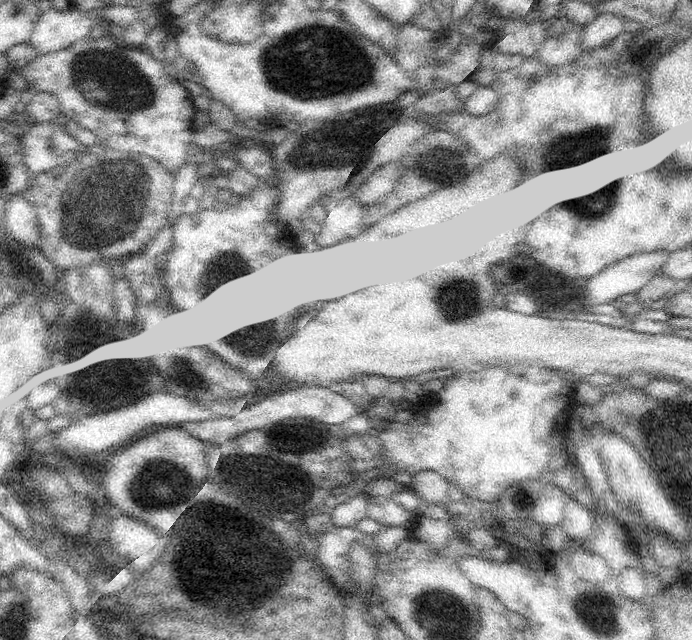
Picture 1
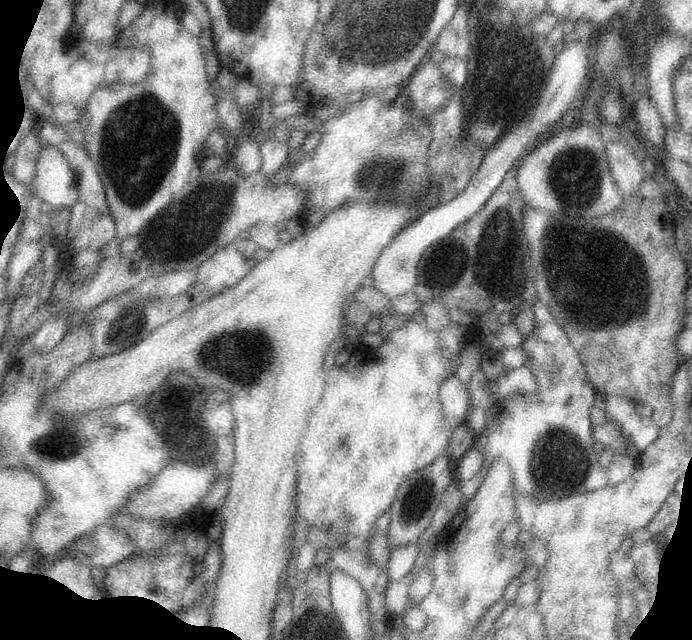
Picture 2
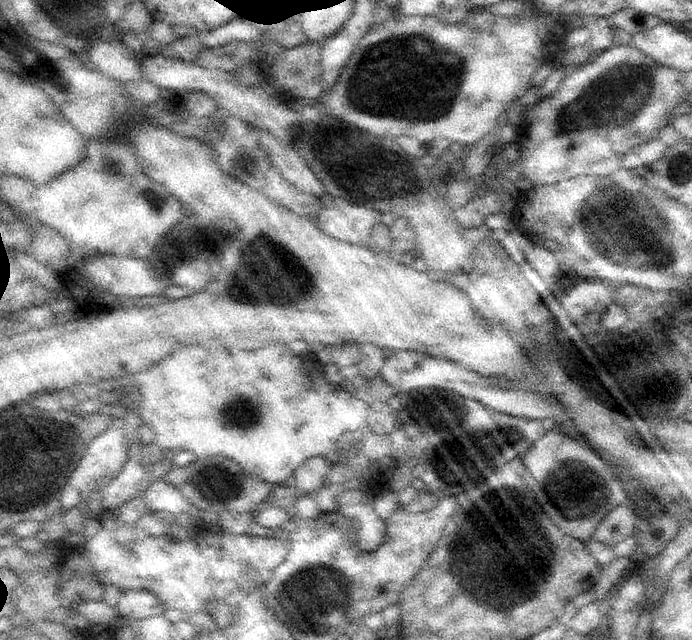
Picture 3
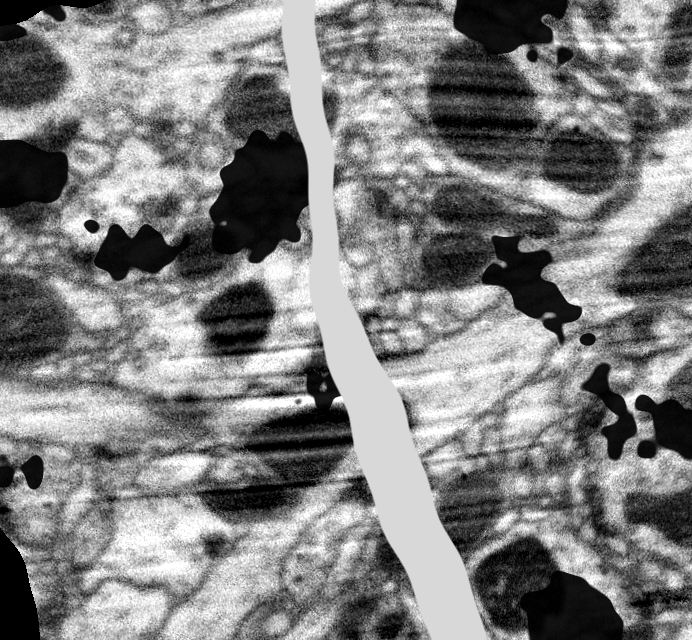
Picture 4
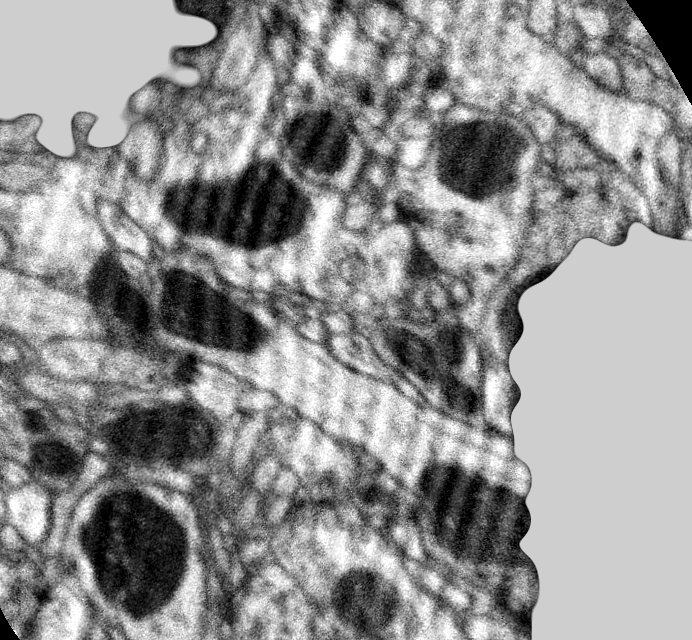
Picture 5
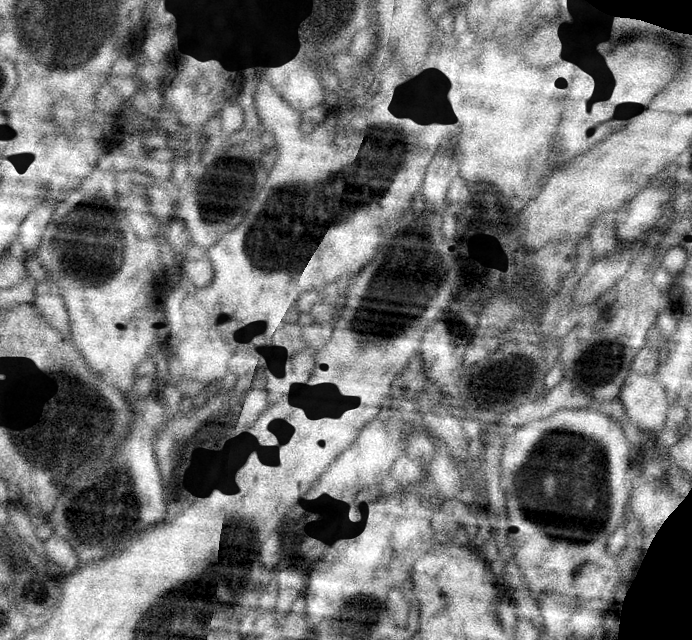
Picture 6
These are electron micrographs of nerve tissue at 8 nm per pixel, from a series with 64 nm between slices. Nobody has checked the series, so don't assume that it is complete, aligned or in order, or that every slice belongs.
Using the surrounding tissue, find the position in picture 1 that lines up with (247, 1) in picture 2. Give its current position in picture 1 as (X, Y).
(127, 94)

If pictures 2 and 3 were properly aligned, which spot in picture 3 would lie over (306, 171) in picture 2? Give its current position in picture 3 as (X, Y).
(471, 248)

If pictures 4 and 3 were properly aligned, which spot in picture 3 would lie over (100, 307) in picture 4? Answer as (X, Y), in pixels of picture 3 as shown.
(110, 458)

